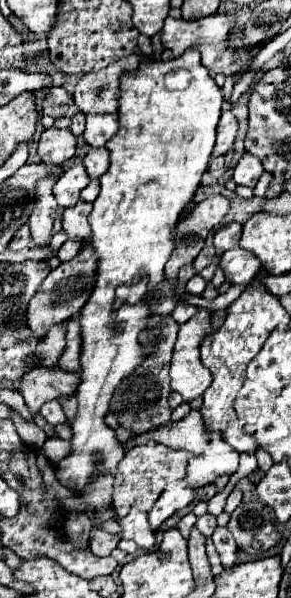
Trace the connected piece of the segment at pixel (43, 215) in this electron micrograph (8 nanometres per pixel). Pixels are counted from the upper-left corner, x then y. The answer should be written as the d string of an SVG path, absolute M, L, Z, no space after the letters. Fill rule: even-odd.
M47 174L35 186L35 208L33 208L31 216L29 216L29 228L31 228L33 242L37 246L47 244L47 240L51 236L53 220L57 216L59 206L55 204L55 196L51 192L51 186L55 182L57 182L57 174Z

